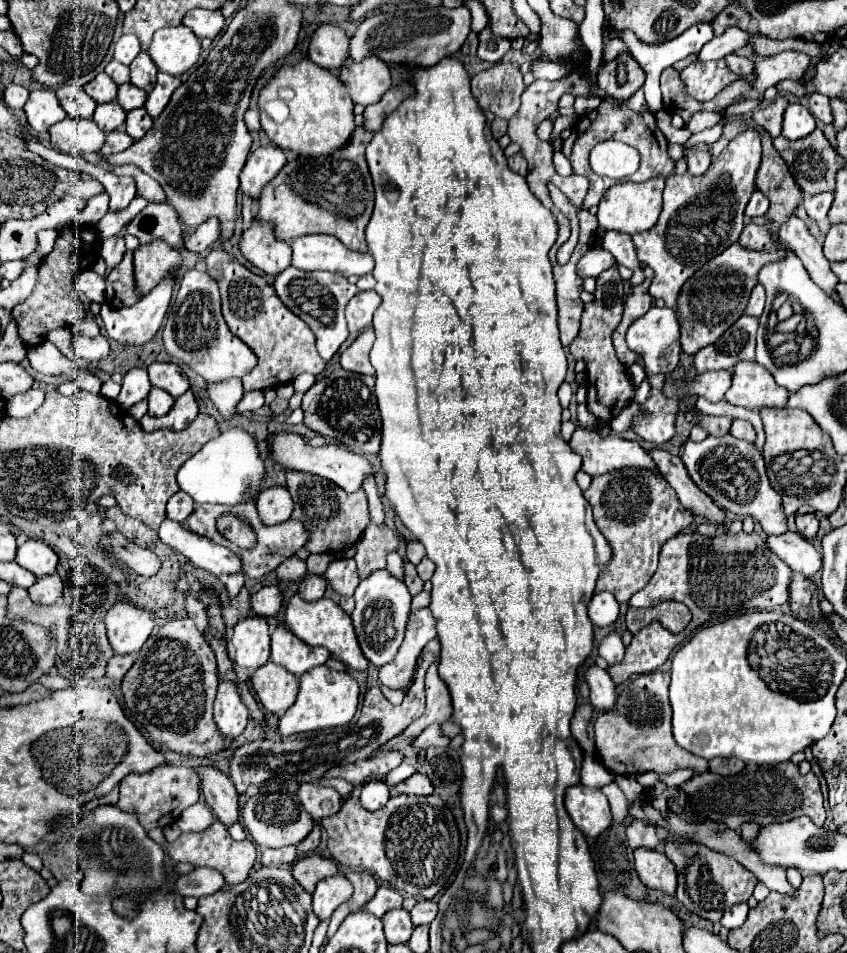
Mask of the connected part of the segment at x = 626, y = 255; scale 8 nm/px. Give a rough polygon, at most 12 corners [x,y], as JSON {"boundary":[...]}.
{"boundary":[[606,231],[603,247],[616,262],[633,270],[632,285],[645,277],[631,236]]}

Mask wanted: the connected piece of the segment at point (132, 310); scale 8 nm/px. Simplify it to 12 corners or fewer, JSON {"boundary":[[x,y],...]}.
{"boundary":[[172,268],[130,308],[102,304],[104,328],[126,346],[158,332],[180,280]]}

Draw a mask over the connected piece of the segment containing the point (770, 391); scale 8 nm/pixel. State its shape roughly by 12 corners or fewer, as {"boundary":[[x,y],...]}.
{"boundary":[[758,362],[734,366],[724,398],[734,406],[784,408],[790,392]]}

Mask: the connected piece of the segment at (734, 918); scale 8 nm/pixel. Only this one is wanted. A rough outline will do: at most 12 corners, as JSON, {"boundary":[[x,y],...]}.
{"boundary":[[748,904],[724,912],[722,926],[740,928],[748,918]]}

